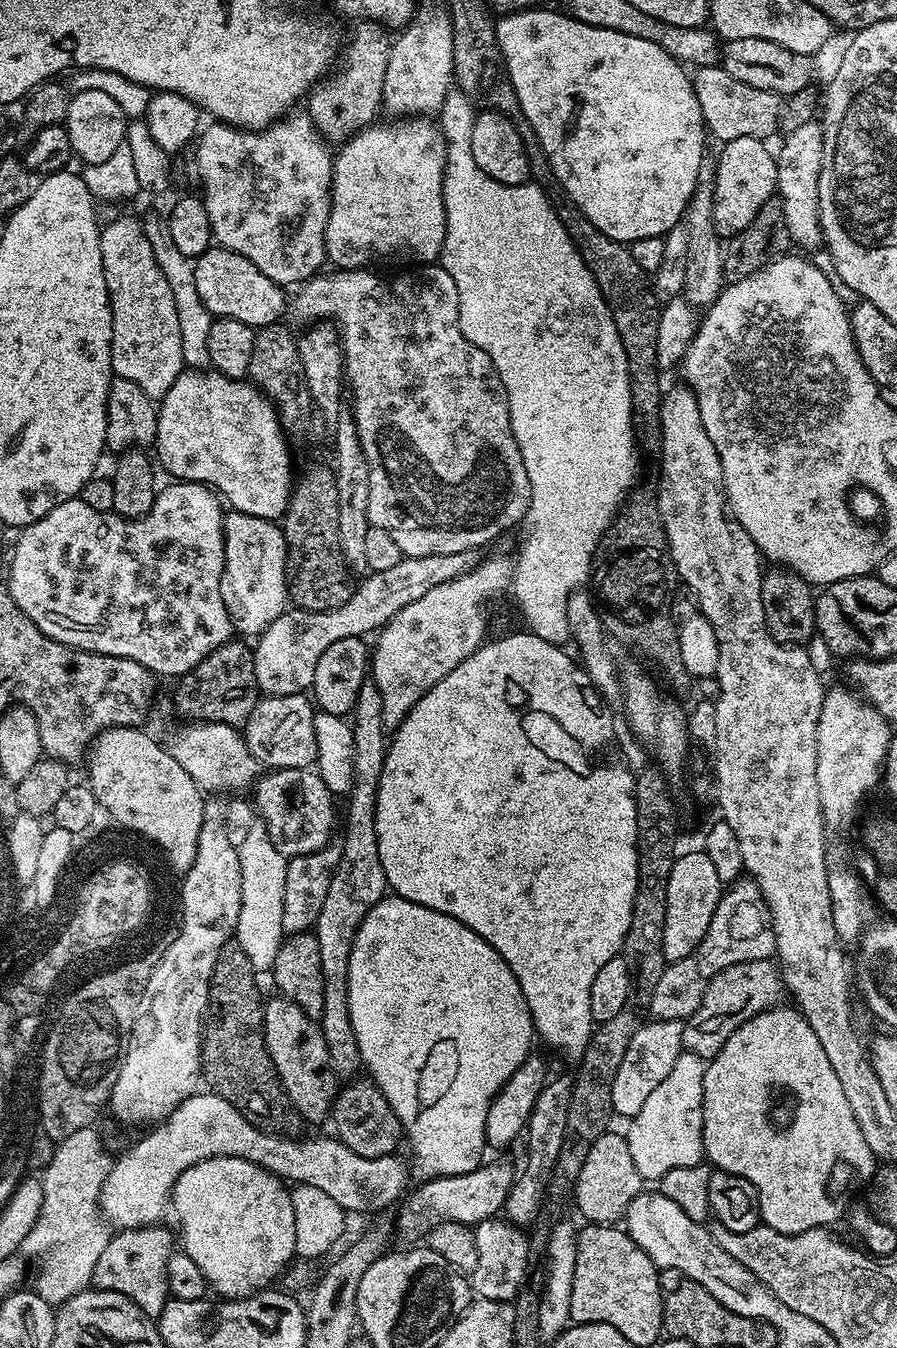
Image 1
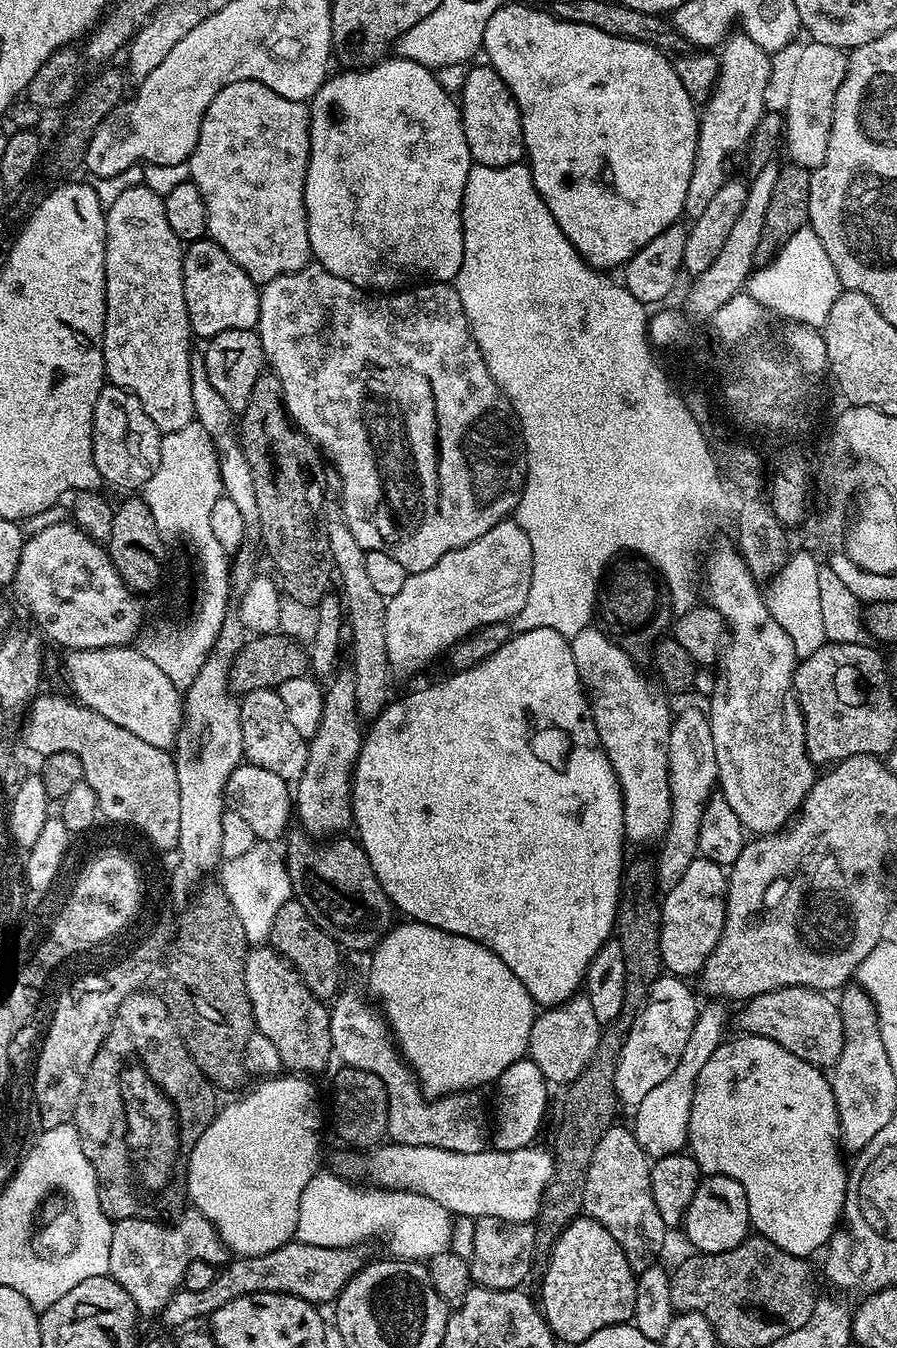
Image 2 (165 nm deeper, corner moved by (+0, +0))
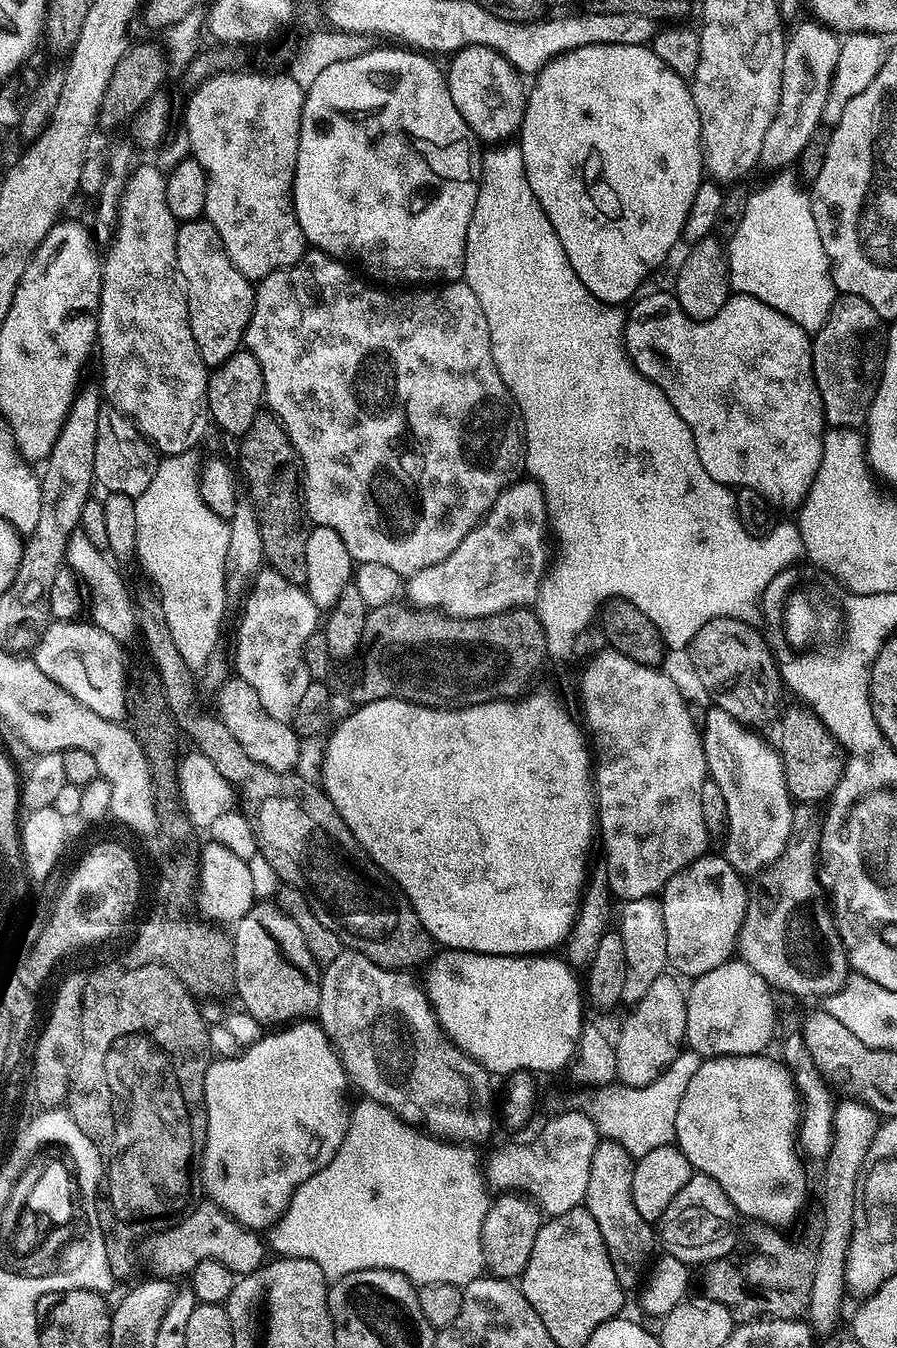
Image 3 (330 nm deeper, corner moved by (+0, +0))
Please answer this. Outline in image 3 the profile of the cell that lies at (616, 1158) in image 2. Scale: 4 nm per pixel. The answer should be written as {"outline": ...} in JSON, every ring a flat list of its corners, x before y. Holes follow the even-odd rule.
{"outline":[[601,1139,590,1162,590,1183,586,1185,583,1207,594,1214,598,1230,602,1230,602,1242,610,1254,610,1266,625,1290,639,1289,654,1260,652,1247,657,1247,658,1236,653,1225,638,1214,634,1206,632,1183,634,1182,634,1157,613,1140]]}

